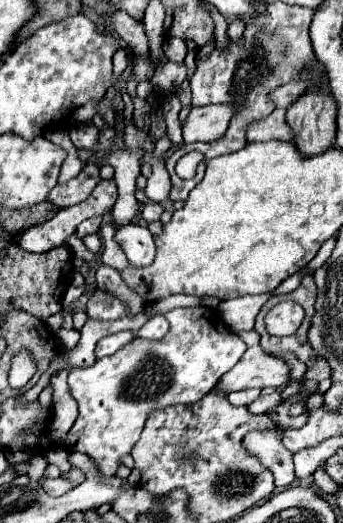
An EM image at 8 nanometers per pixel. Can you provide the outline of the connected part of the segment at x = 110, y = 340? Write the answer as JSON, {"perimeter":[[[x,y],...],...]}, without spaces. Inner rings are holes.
{"perimeter":[[[121,330],[121,332],[117,332],[117,334],[109,334],[109,336],[105,336],[105,338],[101,338],[101,340],[97,342],[95,354],[97,354],[97,358],[111,356],[111,354],[115,354],[117,350],[121,350],[125,344],[129,344],[133,338],[135,338],[135,334],[133,334],[131,330]]]}

